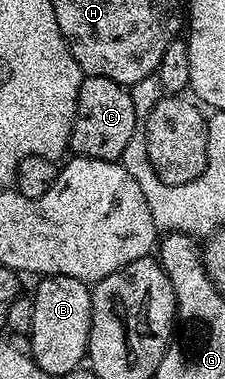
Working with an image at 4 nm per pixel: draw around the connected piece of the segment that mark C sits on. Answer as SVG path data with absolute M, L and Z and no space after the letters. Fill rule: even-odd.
M89 75L84 78L78 93L78 105L72 132L68 138L68 145L73 156L82 159L101 159L102 161L120 161L123 150L138 135L138 119L136 123L136 103L132 100L133 92L123 87L121 83L110 81L106 77Z

